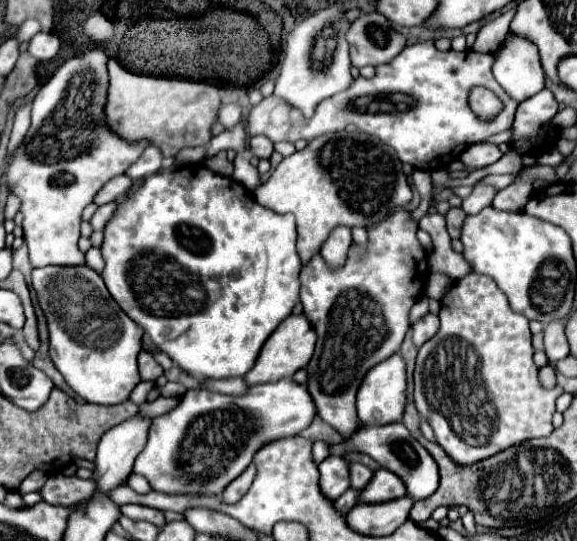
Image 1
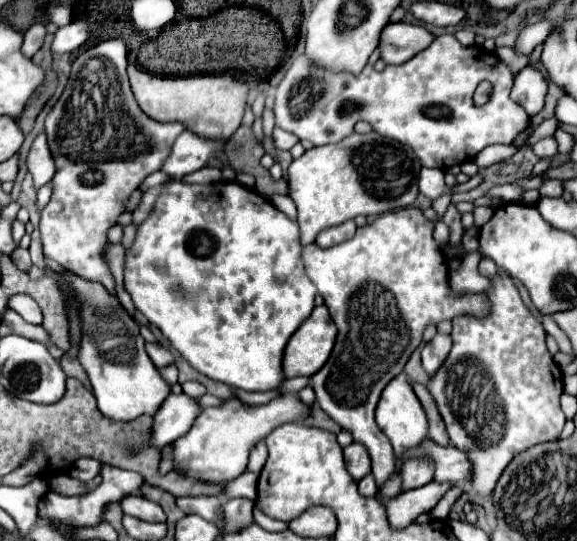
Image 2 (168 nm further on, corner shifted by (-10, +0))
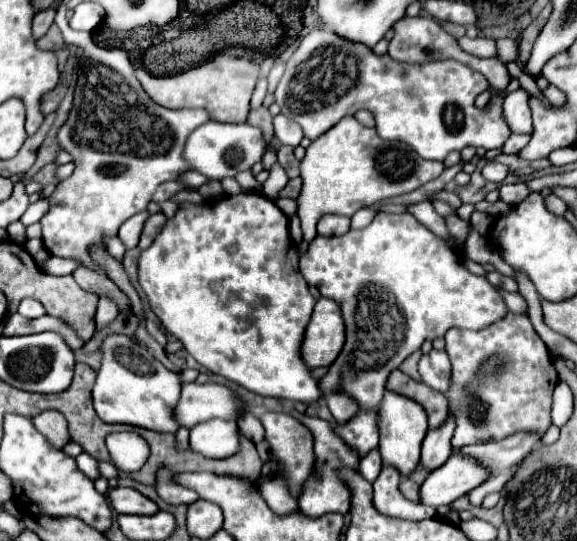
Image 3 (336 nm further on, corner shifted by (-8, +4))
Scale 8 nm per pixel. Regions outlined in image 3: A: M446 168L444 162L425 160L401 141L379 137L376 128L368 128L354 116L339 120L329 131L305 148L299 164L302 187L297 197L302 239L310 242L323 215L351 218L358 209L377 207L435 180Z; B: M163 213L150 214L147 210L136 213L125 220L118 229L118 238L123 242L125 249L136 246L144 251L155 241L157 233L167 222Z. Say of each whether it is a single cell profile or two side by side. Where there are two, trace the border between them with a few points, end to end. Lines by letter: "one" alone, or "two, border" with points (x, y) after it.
A: one
B: two, border (150, 214), (143, 223), (137, 245)

